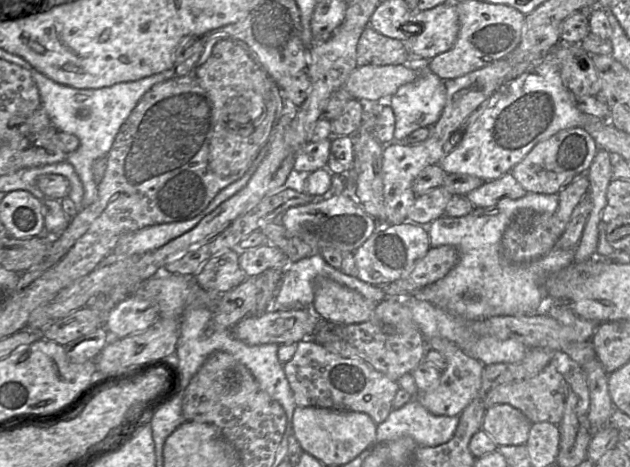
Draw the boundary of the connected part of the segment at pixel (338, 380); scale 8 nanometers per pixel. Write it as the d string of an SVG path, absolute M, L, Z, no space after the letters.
M312 339L297 343L290 361L283 365L296 406L362 412L378 425L393 410L392 402L400 386L358 359L343 358L327 351Z

